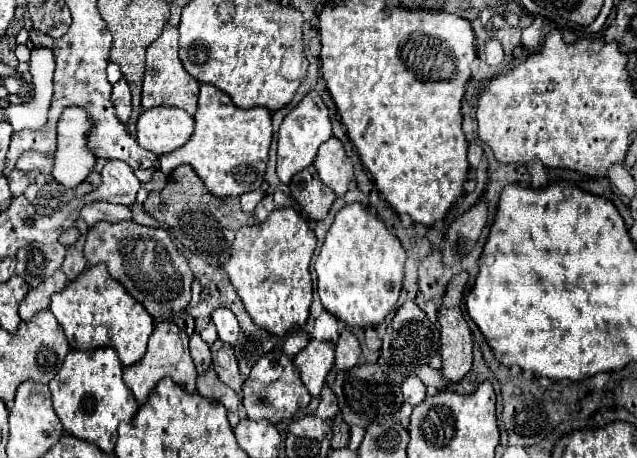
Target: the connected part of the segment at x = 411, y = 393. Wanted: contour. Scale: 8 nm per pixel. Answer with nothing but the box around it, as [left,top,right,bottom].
[401,376,425,406]

